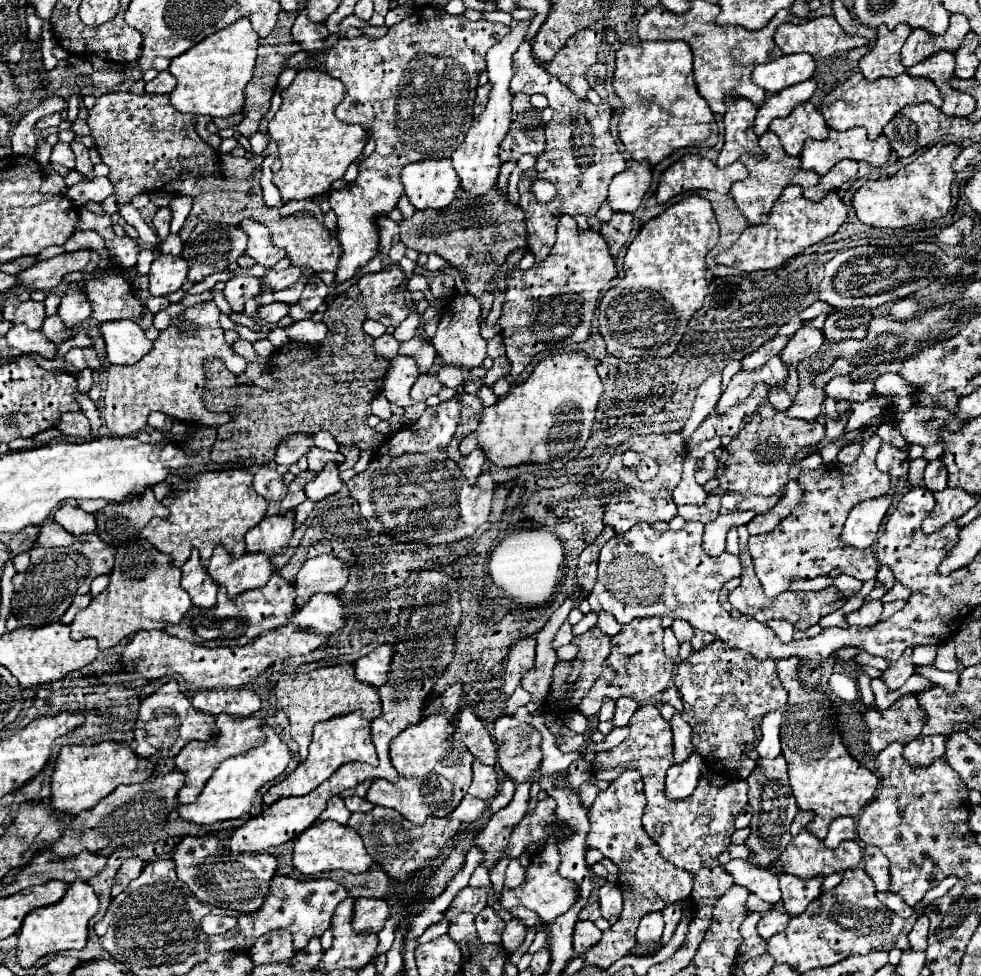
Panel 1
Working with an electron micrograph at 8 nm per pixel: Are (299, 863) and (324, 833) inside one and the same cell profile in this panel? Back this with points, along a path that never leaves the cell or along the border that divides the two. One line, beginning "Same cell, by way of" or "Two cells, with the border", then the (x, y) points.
Same cell, by way of (315, 852)

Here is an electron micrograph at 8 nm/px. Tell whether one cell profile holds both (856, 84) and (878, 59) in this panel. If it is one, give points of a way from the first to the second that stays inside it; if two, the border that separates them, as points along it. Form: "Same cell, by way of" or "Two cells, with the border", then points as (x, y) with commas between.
Two cells, with the border (859, 72), (861, 72), (861, 74), (868, 81), (875, 81), (881, 79), (882, 77), (899, 77), (902, 73), (905, 72)

